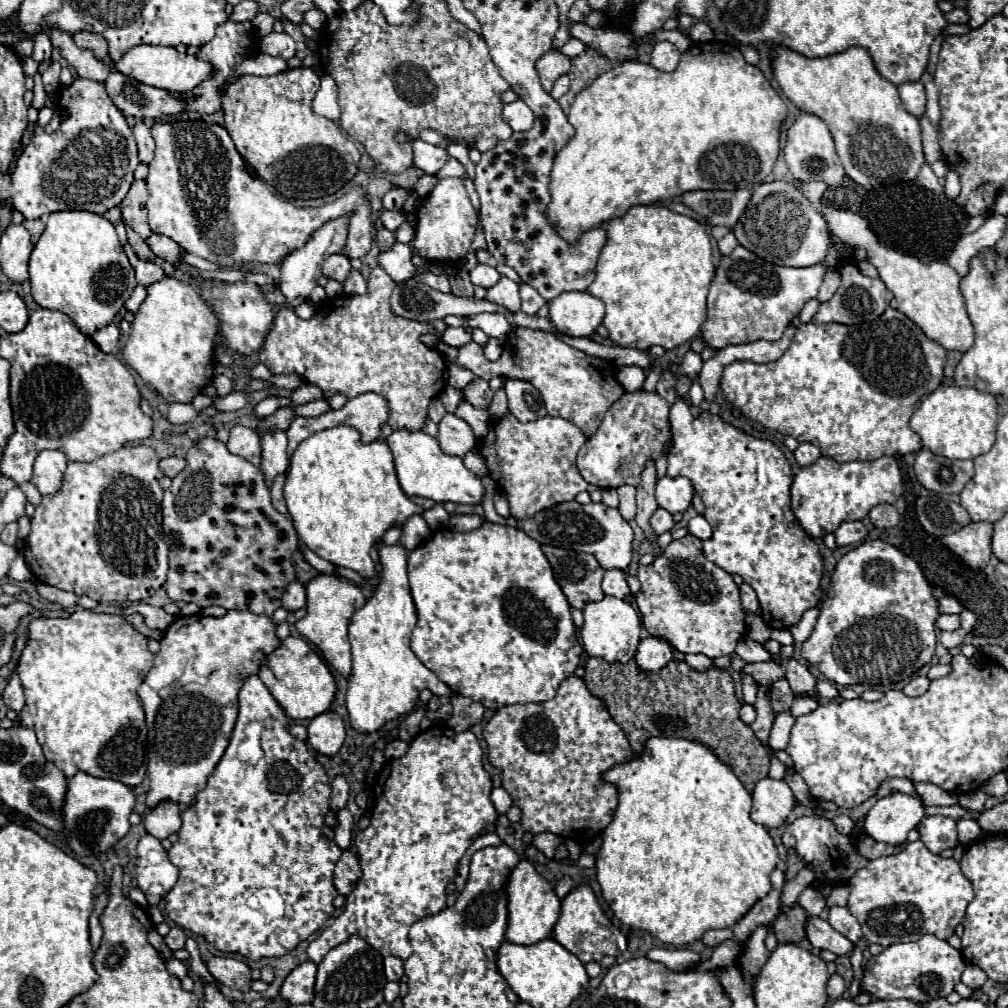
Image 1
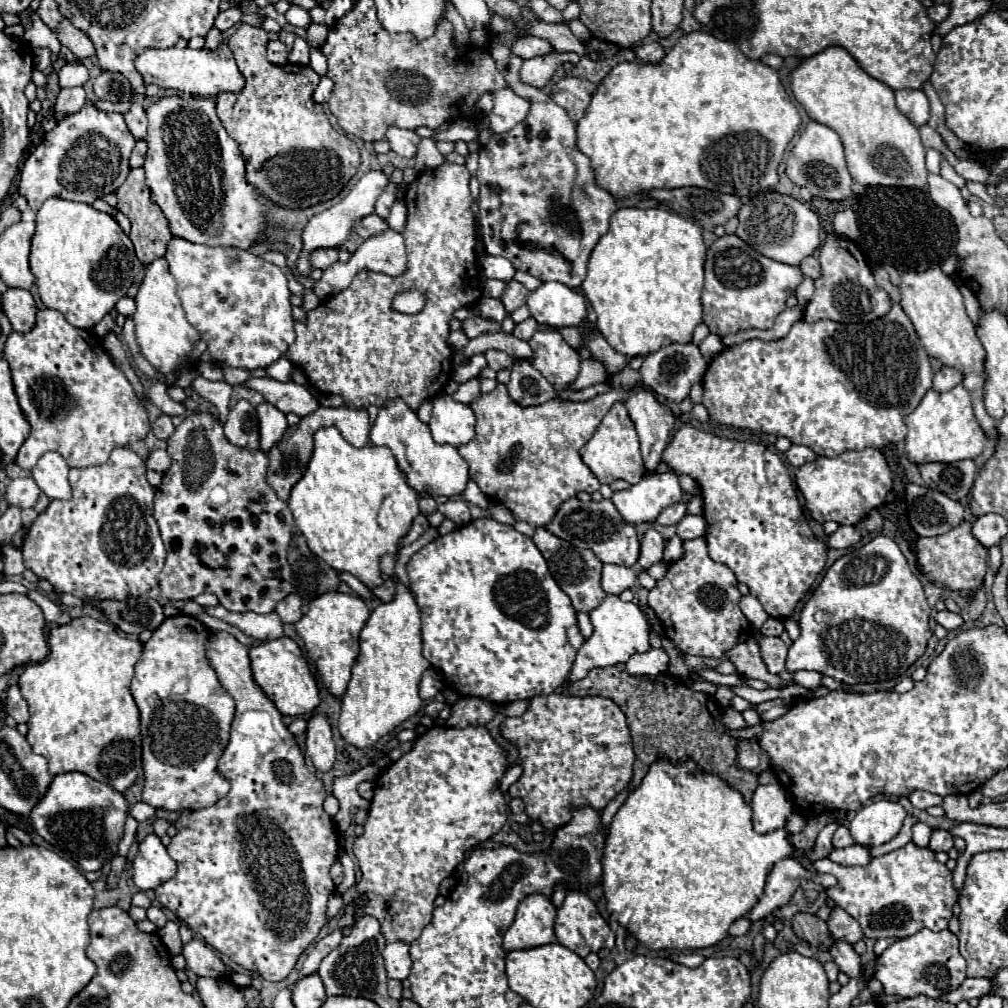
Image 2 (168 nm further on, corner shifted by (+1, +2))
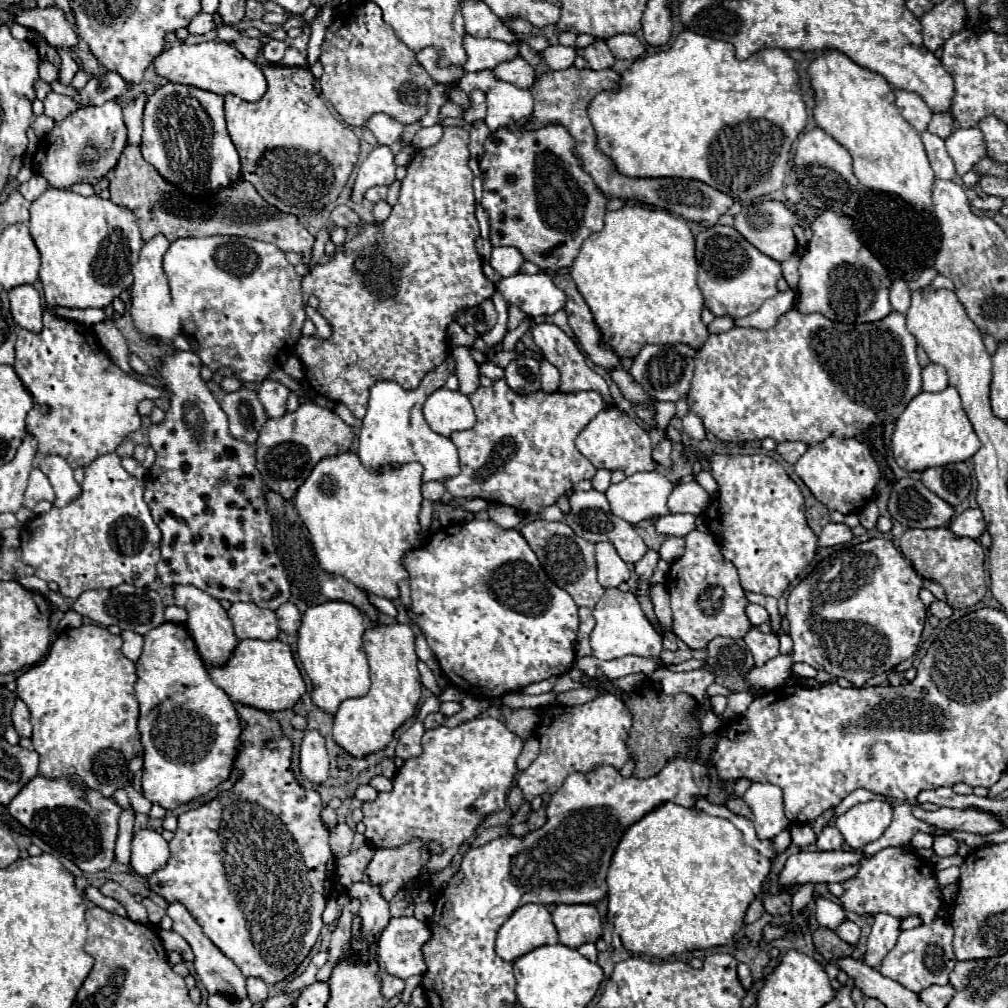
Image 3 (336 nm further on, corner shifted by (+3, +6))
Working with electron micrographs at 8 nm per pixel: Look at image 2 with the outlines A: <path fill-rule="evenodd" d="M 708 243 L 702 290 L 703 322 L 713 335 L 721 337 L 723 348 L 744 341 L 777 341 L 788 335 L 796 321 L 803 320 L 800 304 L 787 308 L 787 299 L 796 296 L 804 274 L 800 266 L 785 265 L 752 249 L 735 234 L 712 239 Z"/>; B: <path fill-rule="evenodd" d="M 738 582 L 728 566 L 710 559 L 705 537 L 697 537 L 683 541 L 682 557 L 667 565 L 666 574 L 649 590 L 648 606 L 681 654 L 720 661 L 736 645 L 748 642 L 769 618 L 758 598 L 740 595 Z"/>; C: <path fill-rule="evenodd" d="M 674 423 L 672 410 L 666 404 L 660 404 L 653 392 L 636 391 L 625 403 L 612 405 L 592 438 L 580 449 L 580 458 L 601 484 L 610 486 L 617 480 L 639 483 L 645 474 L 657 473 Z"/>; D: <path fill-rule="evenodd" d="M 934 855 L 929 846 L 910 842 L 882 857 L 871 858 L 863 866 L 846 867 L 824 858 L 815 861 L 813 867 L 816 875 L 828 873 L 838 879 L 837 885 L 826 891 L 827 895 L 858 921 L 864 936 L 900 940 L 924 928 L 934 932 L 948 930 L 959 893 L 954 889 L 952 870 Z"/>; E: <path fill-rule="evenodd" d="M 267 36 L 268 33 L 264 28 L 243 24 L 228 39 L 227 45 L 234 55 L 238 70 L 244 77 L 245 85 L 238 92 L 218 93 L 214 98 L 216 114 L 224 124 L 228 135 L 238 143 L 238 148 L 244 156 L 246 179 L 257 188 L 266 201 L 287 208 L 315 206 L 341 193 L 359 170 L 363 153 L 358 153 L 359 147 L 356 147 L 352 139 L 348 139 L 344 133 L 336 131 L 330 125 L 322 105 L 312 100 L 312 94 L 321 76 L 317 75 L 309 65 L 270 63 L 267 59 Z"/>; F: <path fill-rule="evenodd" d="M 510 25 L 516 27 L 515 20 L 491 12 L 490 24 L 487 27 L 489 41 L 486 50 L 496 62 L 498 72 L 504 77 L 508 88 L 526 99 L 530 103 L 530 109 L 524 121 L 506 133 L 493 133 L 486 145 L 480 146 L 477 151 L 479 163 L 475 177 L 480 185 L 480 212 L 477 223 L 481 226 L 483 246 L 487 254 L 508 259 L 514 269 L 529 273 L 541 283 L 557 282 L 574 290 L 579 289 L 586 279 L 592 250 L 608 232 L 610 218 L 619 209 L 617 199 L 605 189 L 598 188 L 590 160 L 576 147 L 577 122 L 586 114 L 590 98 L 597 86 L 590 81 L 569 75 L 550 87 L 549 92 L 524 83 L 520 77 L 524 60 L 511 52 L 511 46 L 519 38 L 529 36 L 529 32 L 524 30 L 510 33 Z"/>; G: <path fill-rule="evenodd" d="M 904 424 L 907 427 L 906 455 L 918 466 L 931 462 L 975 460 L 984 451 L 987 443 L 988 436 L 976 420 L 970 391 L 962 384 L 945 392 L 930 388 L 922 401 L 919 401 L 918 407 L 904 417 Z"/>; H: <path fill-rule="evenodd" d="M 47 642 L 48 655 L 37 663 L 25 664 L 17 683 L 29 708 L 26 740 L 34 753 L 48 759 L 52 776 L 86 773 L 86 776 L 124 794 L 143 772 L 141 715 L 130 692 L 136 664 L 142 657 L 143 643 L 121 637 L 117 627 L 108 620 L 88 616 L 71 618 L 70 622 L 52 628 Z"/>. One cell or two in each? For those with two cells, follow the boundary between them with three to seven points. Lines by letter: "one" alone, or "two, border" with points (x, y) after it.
A: two, border (786, 309), (774, 319), (770, 328), (742, 329), (738, 332), (727, 333), (721, 338)
B: two, border (741, 596), (738, 602), (739, 608), (755, 631)
C: two, border (623, 403), (634, 425), (640, 443), (639, 450), (645, 473)
D: one
E: one
F: two, border (549, 92), (551, 97), (576, 122)
G: one
H: one

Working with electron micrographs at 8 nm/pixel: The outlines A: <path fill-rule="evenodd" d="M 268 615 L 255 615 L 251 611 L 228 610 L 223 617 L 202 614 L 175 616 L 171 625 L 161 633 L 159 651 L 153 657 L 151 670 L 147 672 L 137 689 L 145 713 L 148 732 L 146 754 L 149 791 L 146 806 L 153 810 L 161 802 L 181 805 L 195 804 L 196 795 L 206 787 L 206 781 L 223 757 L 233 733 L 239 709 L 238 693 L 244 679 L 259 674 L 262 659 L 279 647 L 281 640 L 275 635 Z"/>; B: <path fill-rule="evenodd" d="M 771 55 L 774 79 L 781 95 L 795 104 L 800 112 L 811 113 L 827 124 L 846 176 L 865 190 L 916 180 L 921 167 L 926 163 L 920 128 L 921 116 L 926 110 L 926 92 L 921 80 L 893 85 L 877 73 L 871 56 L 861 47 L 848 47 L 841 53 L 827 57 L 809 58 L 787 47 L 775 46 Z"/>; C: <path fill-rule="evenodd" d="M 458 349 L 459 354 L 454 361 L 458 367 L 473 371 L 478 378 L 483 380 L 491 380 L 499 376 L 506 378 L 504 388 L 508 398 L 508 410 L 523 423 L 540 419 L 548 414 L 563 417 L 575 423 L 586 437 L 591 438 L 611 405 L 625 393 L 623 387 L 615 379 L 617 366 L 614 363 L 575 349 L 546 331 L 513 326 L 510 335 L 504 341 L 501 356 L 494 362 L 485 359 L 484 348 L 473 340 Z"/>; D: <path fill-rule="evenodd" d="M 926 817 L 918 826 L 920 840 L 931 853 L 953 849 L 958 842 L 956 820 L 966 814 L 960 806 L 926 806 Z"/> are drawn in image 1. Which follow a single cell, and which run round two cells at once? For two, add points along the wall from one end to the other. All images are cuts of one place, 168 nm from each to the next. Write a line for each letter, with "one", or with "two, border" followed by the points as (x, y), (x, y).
A: one
B: two, border (898, 86), (897, 92), (902, 106), (919, 120)
C: two, border (506, 378), (528, 380), (540, 394), (545, 410), (548, 413)
D: two, border (926, 816), (941, 814), (955, 820)

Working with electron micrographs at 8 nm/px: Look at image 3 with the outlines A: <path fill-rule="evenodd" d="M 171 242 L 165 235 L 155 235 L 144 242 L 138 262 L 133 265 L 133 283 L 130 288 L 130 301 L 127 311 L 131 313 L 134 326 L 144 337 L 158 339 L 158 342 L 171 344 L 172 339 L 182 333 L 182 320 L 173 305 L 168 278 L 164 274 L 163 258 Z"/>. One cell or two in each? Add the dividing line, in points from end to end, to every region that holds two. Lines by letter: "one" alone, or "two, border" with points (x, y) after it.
A: one

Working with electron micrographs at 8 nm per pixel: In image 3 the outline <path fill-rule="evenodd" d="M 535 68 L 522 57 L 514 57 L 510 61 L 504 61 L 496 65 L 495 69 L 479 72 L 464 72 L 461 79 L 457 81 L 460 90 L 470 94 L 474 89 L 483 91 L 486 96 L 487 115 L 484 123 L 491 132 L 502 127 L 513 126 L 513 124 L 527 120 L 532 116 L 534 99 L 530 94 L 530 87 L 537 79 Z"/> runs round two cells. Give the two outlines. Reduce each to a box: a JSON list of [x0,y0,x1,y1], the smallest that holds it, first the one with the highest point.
[[491,56,537,90],[456,70,534,132]]

